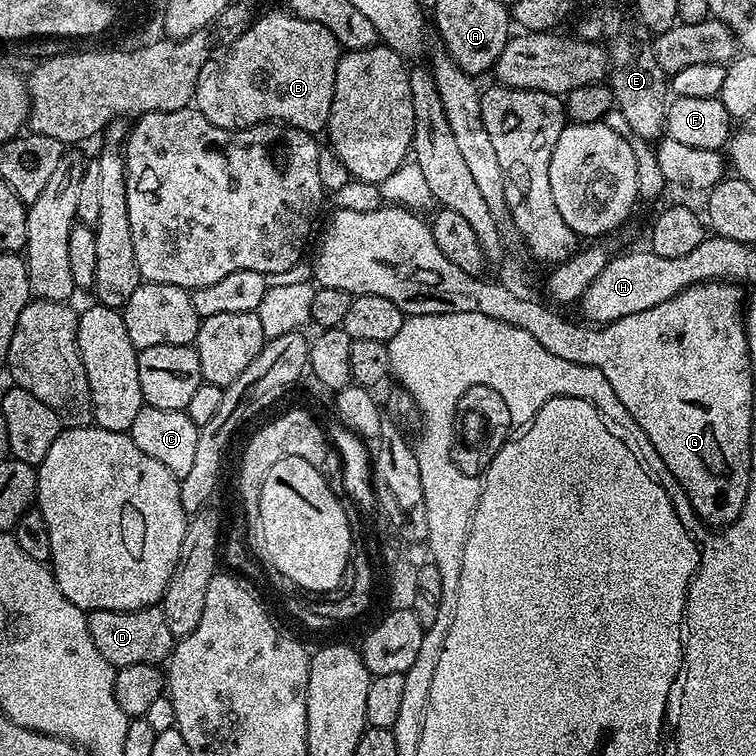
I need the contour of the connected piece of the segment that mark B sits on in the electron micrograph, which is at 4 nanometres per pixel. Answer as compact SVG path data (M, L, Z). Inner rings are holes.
M287 10L257 15L241 36L233 39L228 52L219 59L209 60L202 70L196 87L194 107L214 126L238 129L249 128L265 122L290 124L304 132L313 134L327 129L330 106L334 98L334 78L342 55L342 45L326 26L318 22L303 20Z

